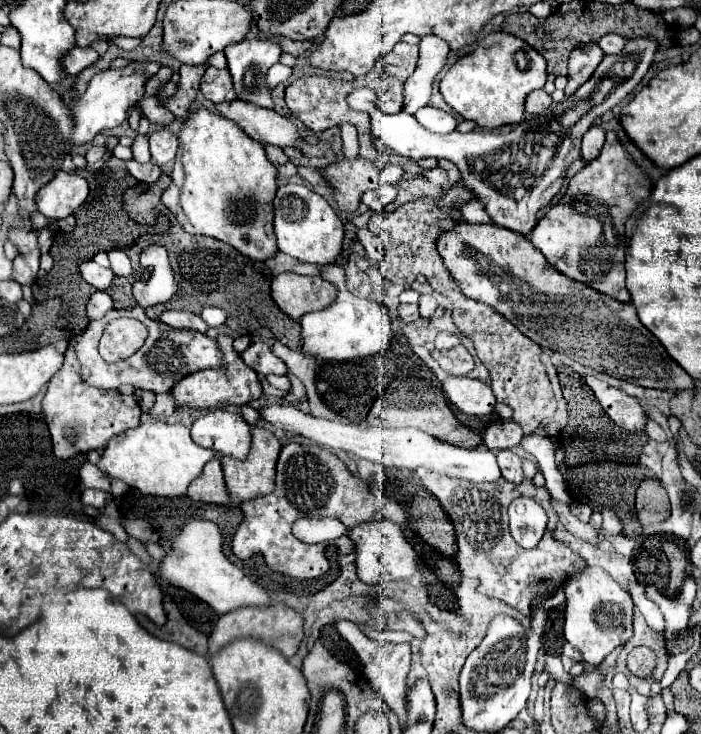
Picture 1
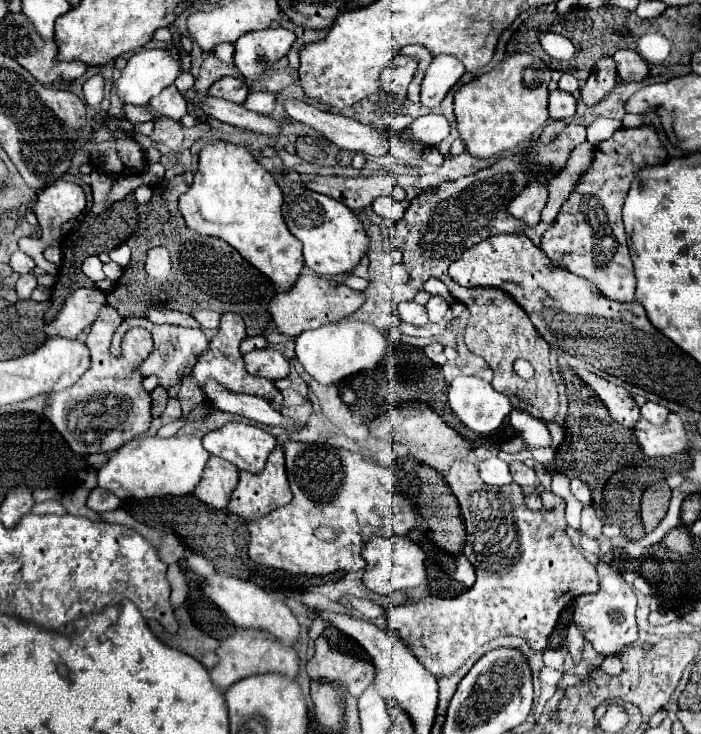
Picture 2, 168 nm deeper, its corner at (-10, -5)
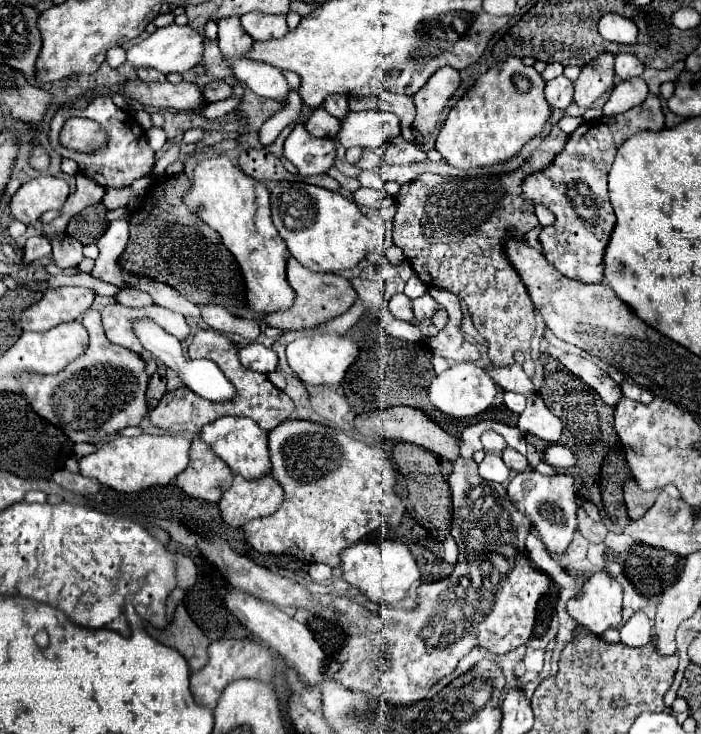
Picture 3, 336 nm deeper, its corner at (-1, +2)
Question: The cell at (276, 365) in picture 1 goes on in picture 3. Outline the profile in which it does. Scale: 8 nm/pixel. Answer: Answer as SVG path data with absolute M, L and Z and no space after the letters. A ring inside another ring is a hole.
M249 343L239 349L239 361L241 365L259 371L259 373L271 373L277 369L277 353L269 347L263 347L259 343Z

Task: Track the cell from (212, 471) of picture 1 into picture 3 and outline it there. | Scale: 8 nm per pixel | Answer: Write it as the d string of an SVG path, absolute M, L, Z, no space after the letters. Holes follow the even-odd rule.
M195 439L191 445L191 463L177 477L177 485L191 497L217 503L231 481L233 473L227 463L205 441Z

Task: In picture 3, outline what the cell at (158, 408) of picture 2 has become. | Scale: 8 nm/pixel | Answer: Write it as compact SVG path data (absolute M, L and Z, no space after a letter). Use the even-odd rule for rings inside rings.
M155 373L149 379L149 385L147 385L147 405L149 405L149 409L157 407L157 403L163 397L163 393L165 393L165 377L161 377L159 373Z

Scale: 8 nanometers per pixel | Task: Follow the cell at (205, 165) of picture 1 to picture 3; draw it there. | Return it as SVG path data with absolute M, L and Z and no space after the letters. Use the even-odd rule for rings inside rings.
M225 153L211 155L197 163L191 189L183 195L183 203L187 203L187 209L203 223L215 229L225 247L235 255L245 277L247 303L253 311L271 313L293 305L295 295L285 277L289 251L271 223L269 189L263 183L235 167Z

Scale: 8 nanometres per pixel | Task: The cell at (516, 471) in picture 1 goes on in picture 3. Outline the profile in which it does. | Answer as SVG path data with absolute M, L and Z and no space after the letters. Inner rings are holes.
M505 449L503 451L503 461L505 461L505 465L511 469L511 471L515 471L515 473L521 473L521 471L527 471L527 459L523 457L523 455L519 455L517 451L513 451L513 449Z

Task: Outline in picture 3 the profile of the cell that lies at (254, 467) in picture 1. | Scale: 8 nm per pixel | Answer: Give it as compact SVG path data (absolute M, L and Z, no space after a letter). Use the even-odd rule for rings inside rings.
M271 473L251 481L243 479L241 475L235 475L233 485L219 501L219 509L221 517L231 527L243 527L251 519L275 513L281 501L283 489Z

